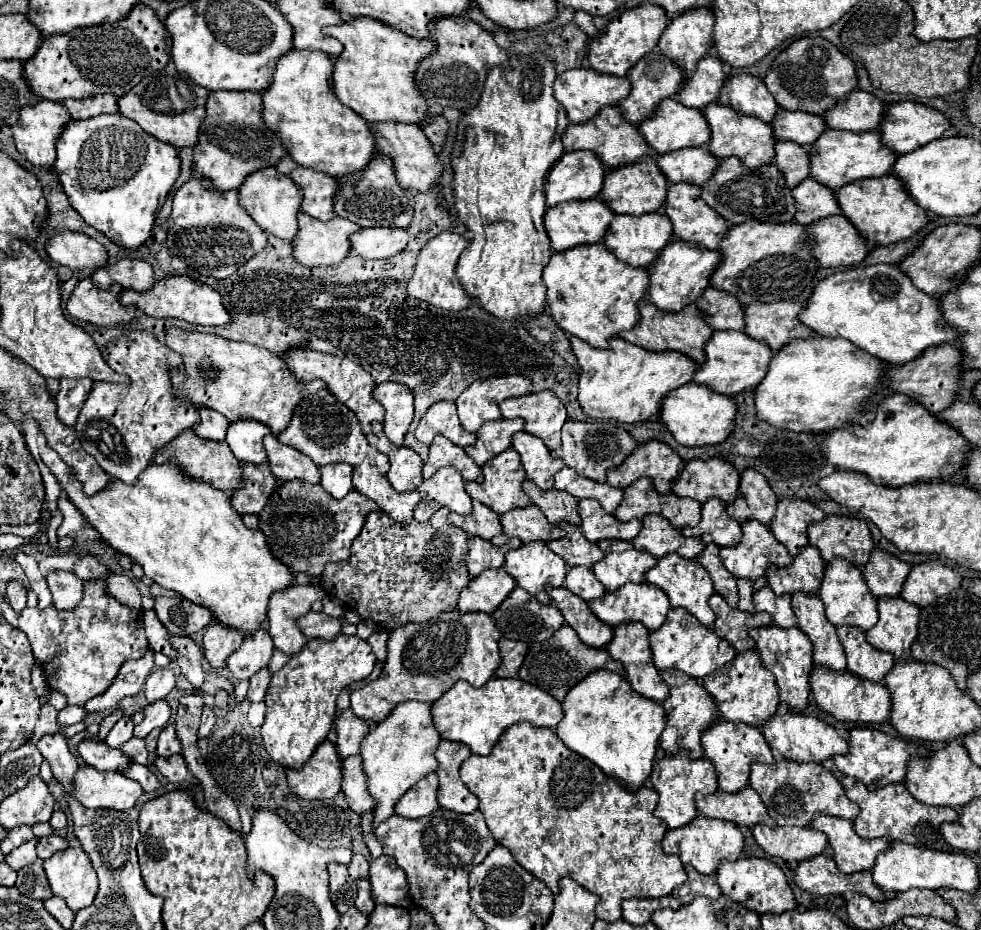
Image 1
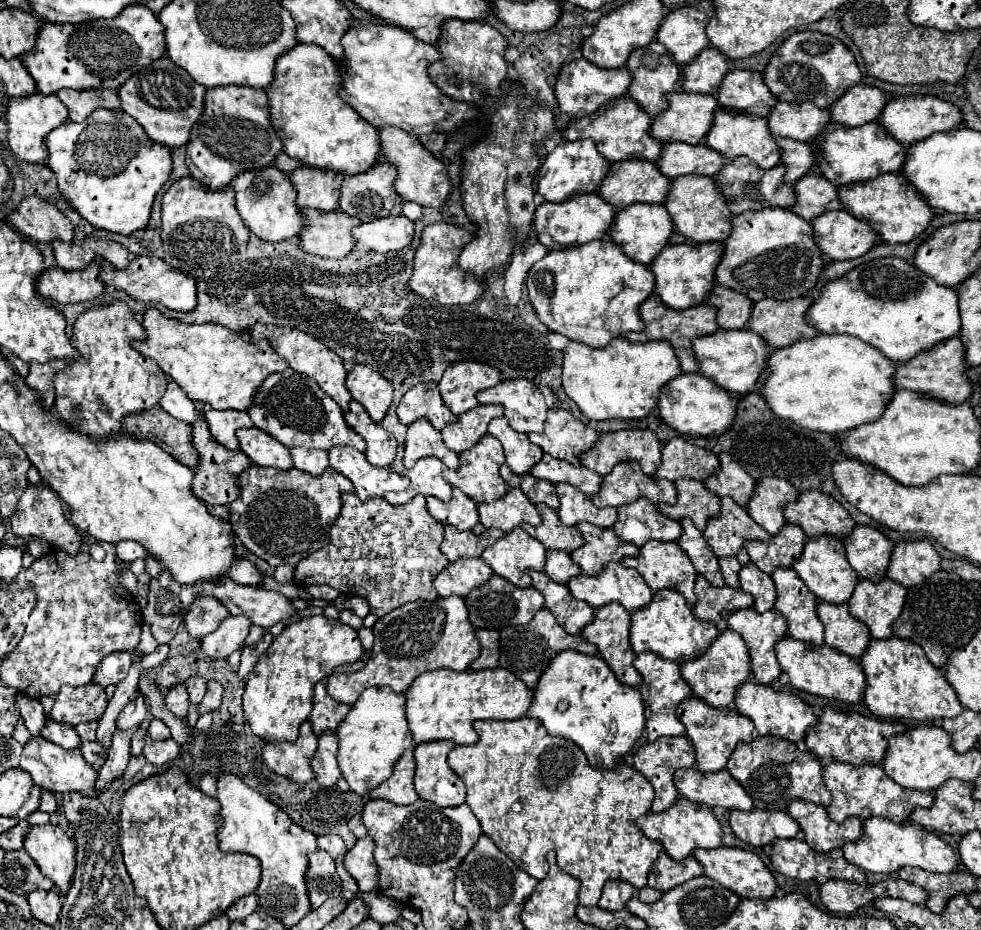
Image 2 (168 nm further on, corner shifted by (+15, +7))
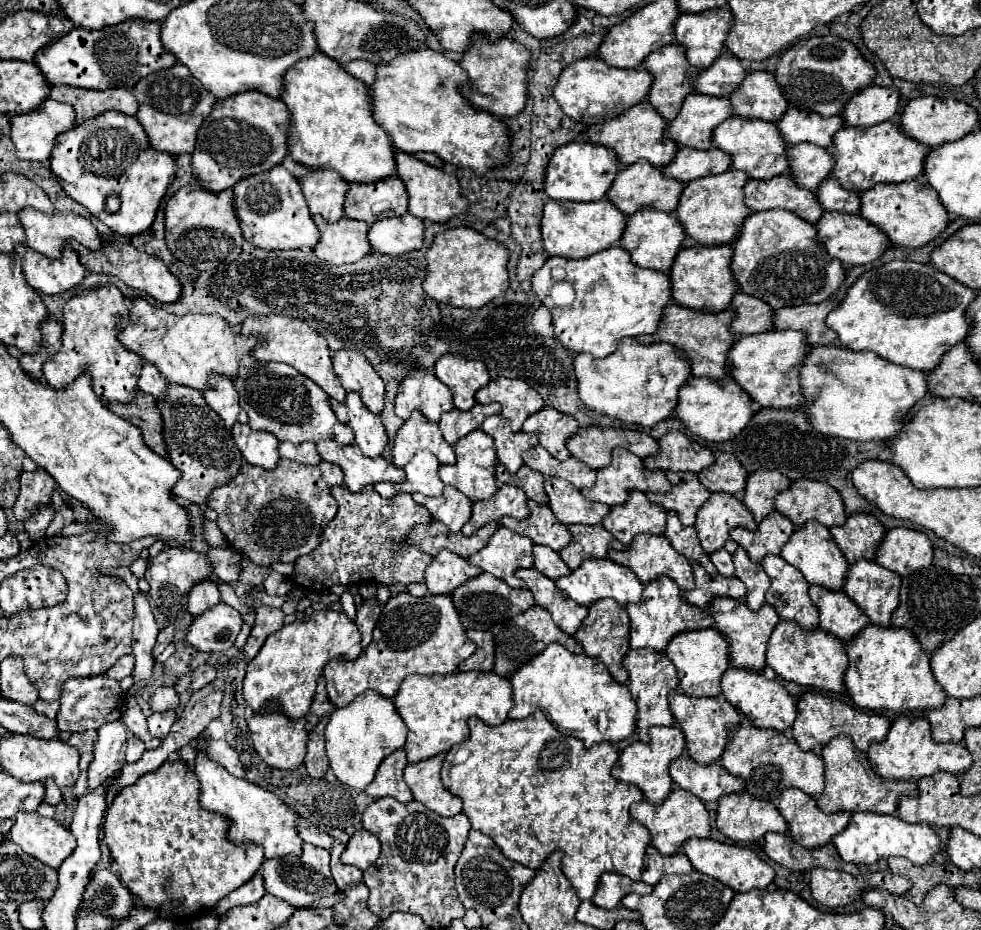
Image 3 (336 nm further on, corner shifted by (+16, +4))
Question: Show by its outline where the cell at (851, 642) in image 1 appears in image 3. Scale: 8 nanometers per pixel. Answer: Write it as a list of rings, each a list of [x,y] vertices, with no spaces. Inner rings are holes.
[[[810,586],[810,598],[820,610],[820,628],[840,640],[854,638],[860,628],[870,622],[854,600],[848,600],[842,590],[830,592],[820,586]]]

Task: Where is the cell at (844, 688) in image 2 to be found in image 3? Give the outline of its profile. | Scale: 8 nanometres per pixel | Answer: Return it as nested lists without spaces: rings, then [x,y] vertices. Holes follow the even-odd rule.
[[[780,620],[770,636],[766,664],[776,670],[778,676],[784,680],[810,686],[816,690],[832,690],[842,692],[844,690],[844,672],[848,668],[848,656],[844,650],[844,642],[836,636],[828,636],[828,632],[816,628],[804,630],[798,628],[794,620]]]

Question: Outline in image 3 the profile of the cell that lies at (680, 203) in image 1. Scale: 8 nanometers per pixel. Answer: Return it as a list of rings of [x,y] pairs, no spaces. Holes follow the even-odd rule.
[[[726,170],[718,176],[698,178],[686,184],[676,216],[684,226],[686,234],[692,236],[698,244],[704,246],[718,246],[718,244],[732,244],[738,238],[744,218],[750,216],[748,206],[744,204],[744,184],[748,176],[740,170]]]

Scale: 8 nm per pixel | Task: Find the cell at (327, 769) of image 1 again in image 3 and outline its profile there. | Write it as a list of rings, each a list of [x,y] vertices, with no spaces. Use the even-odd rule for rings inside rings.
[[[260,712],[260,714],[252,714],[248,718],[248,728],[252,734],[252,742],[256,752],[260,754],[260,758],[274,768],[284,768],[284,770],[294,770],[304,762],[304,754],[306,754],[306,742],[308,742],[308,734],[304,730],[306,720],[288,720],[288,716],[284,716],[284,712]]]

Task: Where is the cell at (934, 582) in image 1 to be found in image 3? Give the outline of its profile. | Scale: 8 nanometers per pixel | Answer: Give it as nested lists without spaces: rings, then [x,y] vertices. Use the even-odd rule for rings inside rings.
[[[904,526],[886,530],[884,544],[876,550],[876,562],[900,576],[932,564],[932,544],[924,532]]]

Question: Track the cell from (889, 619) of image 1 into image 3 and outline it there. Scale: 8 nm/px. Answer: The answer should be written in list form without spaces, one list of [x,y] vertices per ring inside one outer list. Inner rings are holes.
[[[858,560],[848,568],[844,592],[878,626],[890,626],[890,616],[898,606],[900,576],[882,568],[874,560]]]

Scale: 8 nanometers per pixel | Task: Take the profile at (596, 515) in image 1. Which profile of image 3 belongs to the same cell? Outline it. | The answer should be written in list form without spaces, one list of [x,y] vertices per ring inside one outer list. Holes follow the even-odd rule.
[[[546,478],[544,490],[550,500],[550,508],[562,524],[600,524],[610,512],[610,506],[592,502],[580,494],[578,488],[562,478]]]

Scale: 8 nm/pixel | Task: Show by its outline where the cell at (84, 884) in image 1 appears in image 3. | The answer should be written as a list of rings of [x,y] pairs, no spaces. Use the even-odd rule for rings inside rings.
[[[20,812],[14,818],[10,838],[30,856],[42,860],[50,868],[60,868],[64,858],[74,852],[76,840],[68,828],[54,818],[44,818],[38,812]]]

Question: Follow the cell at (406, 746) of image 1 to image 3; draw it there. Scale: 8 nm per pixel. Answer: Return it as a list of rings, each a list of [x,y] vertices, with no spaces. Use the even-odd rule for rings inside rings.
[[[368,690],[360,694],[352,704],[344,708],[336,708],[330,714],[328,726],[324,730],[330,770],[342,784],[354,790],[364,790],[374,780],[380,762],[388,754],[404,746],[406,732],[408,730],[404,728],[404,722],[396,712],[394,702],[380,696],[376,690]]]

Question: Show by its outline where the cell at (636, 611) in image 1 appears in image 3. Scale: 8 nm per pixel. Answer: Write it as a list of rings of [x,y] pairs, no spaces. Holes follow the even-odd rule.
[[[588,558],[582,562],[580,568],[572,570],[568,576],[562,576],[556,580],[556,586],[566,592],[574,602],[582,604],[582,606],[590,606],[596,600],[602,598],[614,598],[616,602],[620,602],[622,606],[630,604],[630,602],[638,602],[642,596],[642,582],[638,580],[638,576],[628,570],[626,566],[620,566],[608,558],[598,560],[598,558]]]

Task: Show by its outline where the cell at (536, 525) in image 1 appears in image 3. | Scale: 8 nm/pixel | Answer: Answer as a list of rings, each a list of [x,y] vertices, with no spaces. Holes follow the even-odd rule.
[[[502,484],[492,498],[482,502],[472,502],[470,524],[474,528],[480,528],[490,520],[500,522],[502,516],[512,516],[516,520],[524,520],[528,516],[526,494],[522,488],[512,484]]]

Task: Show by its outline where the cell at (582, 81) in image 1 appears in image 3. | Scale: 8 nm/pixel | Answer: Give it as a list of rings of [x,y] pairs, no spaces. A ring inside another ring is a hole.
[[[592,56],[592,58],[576,60],[574,64],[568,64],[564,68],[564,72],[560,74],[554,86],[554,98],[566,116],[570,116],[572,120],[584,126],[594,126],[604,120],[616,118],[626,108],[632,108],[634,104],[640,104],[642,100],[646,100],[652,82],[654,82],[652,74],[648,74],[644,68],[622,70],[622,68],[614,68],[606,64],[602,58]]]

